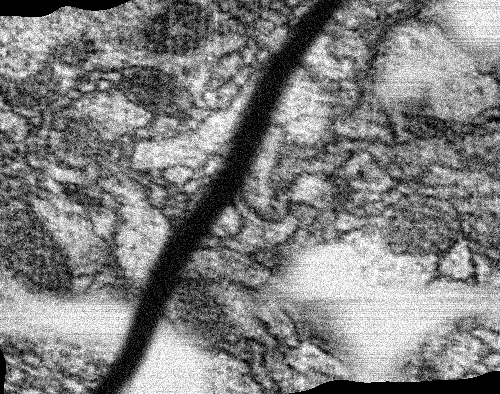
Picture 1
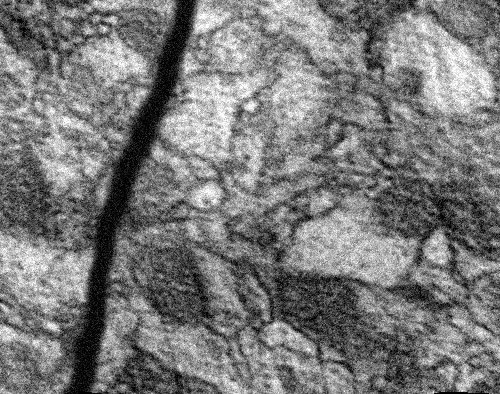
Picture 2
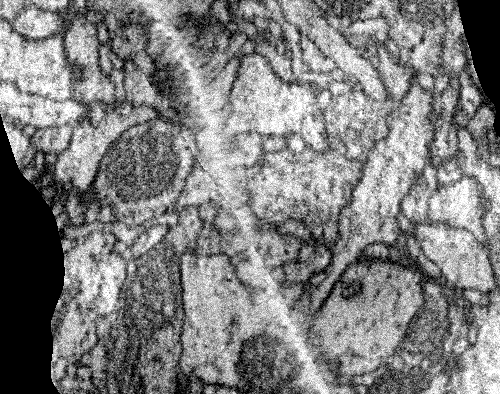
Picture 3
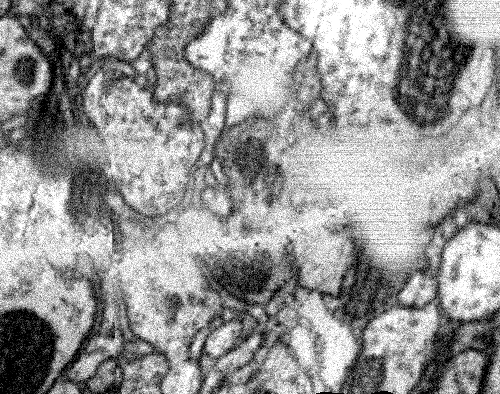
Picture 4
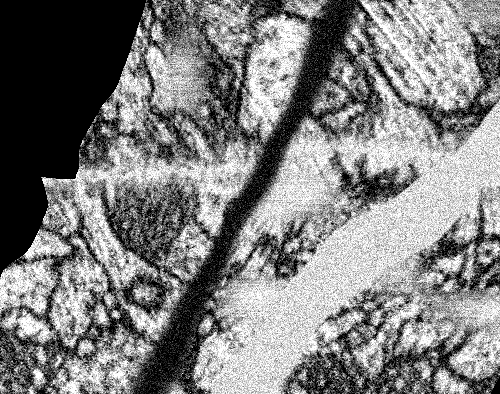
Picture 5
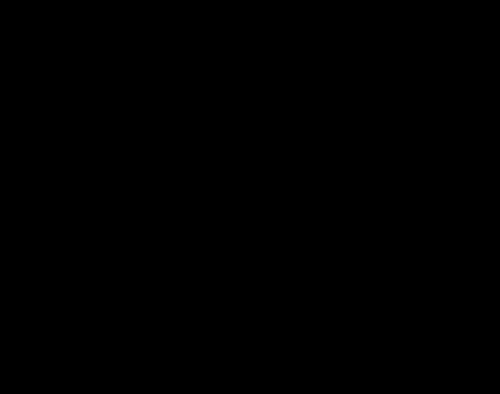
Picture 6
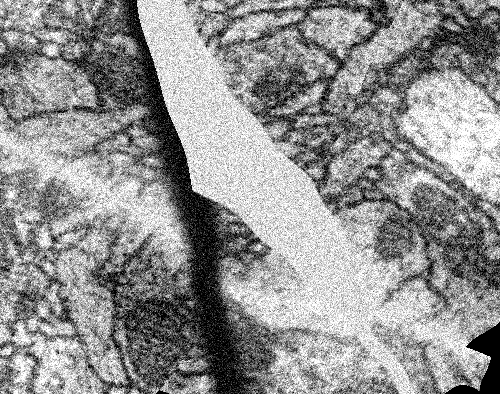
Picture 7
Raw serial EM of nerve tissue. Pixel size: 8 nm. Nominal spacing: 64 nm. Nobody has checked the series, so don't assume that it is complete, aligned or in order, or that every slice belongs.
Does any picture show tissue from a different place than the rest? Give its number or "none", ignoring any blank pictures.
4

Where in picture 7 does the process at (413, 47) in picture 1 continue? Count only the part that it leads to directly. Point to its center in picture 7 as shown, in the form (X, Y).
(450, 118)

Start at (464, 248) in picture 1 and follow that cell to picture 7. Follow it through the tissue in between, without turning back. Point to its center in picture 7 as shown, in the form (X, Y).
(408, 299)

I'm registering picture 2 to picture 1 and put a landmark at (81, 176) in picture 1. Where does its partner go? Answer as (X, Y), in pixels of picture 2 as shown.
(85, 124)

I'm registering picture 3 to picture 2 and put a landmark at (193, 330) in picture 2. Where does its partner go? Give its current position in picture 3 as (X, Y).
(99, 183)

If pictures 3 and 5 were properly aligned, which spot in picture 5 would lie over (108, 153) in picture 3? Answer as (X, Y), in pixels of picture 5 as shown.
(114, 215)

